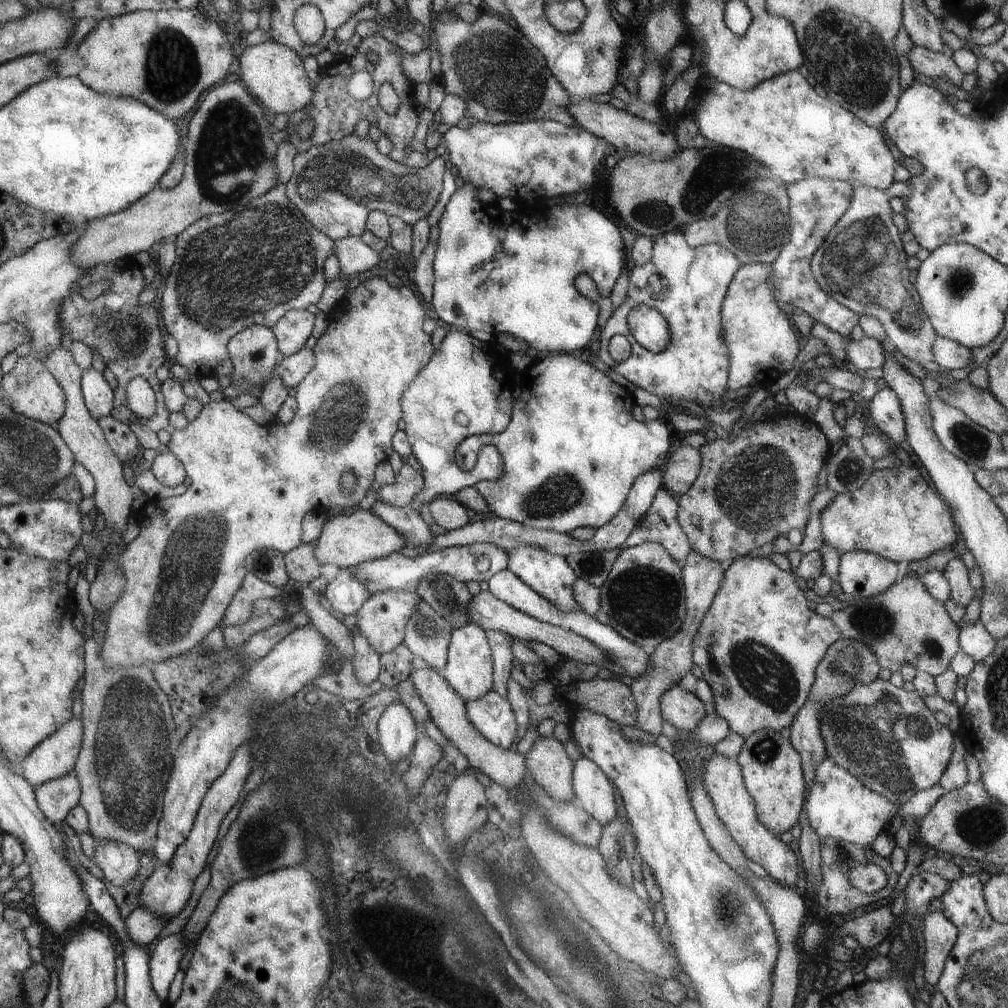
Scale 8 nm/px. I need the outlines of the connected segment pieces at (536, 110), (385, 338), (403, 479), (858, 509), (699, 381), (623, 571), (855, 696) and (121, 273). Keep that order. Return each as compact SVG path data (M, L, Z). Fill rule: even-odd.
M482 10L472 24L464 22L460 17L452 23L441 16L441 23L434 23L430 29L433 28L436 28L439 48L439 54L435 56L440 65L438 80L443 84L445 94L452 93L466 102L466 116L472 121L500 124L550 119L569 127L580 126L569 112L573 98L553 75L545 56L512 21Z
M372 276L372 278L362 281L356 288L348 290L342 302L336 304L332 308L331 314L327 314L326 317L327 329L313 347L314 356L317 359L316 366L306 375L304 382L296 387L297 409L292 422L282 424L275 421L271 425L263 426L244 415L229 401L222 399L219 402L208 402L206 406L202 407L202 412L194 420L189 421L182 430L171 431L171 439L167 443L169 452L182 461L192 483L180 496L150 499L143 506L144 520L139 521L139 534L128 545L128 550L122 556L122 572L126 572L126 578L129 581L126 584L126 596L122 596L122 600L114 606L114 610L109 615L110 634L106 636L106 646L102 650L102 656L106 656L106 664L110 664L112 668L167 661L200 644L206 635L220 624L226 608L233 602L233 596L237 594L248 571L245 567L246 557L252 551L258 550L258 548L274 548L282 553L293 551L296 546L300 546L298 518L302 518L304 512L316 510L317 513L320 513L320 508L326 510L332 504L346 506L348 502L360 502L364 498L364 494L368 492L370 484L375 482L374 470L378 464L390 458L392 436L397 434L398 422L402 418L401 400L404 398L405 392L413 386L413 382L422 368L433 358L436 348L433 345L433 337L428 336L422 330L422 324L426 320L426 310L420 304L418 296L412 290L408 290L408 287L403 285L392 287L384 276ZM346 472L354 472L354 476L356 476L356 484L350 494L342 494L342 490L340 490L340 480Z
M407 460L402 464L395 481L378 489L377 500L395 507L411 505L424 490L425 478L412 468Z
M904 466L876 469L860 488L836 495L820 516L824 544L832 546L834 550L840 553L864 550L888 560L906 560L909 563L924 560L934 552L948 550L948 546L956 540L956 523L950 506L942 500L942 494L936 494L918 472L914 476L914 472Z
M680 229L658 236L653 241L652 252L652 258L644 266L631 265L626 300L600 331L598 356L611 370L658 398L692 402L698 399L702 406L720 410L722 400L718 400L718 404L714 402L726 390L729 355L729 346L723 339L721 312L729 284L742 265L741 260L729 248L719 244L691 246ZM642 302L661 312L668 320L670 344L664 351L653 353L646 350L629 331L628 313ZM615 334L622 334L631 344L631 354L622 362L615 362L608 353L608 342Z
M645 542L636 546L623 546L607 574L606 582L601 586L601 610L608 616L608 625L623 637L634 641L645 650L653 651L660 643L681 630L688 615L686 604L684 567L665 548L665 545Z
M879 677L870 684L856 684L848 694L838 696L826 706L822 706L820 732L826 748L826 757L837 761L852 776L857 776L872 792L878 792L888 800L892 799L901 804L914 800L918 792L926 792L926 788L941 783L941 776L945 774L946 767L953 758L956 743L954 732L949 726L943 726L936 720L934 712L928 709L918 692L898 688Z
M128 258L120 263L100 264L89 270L81 280L83 286L81 291L74 292L74 296L66 300L62 310L62 321L65 322L65 333L70 334L75 342L84 340L94 350L98 350L107 366L116 374L120 385L122 384L118 388L116 410L114 410L114 416L118 420L130 423L136 417L128 396L130 382L136 377L142 377L148 381L155 392L156 412L152 418L148 418L148 422L143 424L154 434L158 434L162 430L170 429L171 412L164 406L160 380L156 376L156 370L166 362L166 352L164 352L164 342L158 326L159 312L152 303L142 306L138 300L140 293L147 287L142 269L143 267L136 260Z

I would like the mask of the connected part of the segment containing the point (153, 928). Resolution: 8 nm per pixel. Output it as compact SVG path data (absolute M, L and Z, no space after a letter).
M140 907L136 908L127 919L128 932L130 932L134 944L142 944L147 947L153 945L162 928L169 922L166 918L156 916L150 910Z

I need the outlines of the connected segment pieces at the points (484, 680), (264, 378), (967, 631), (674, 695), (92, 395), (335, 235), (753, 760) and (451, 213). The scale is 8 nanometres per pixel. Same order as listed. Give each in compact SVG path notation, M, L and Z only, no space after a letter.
M474 623L453 629L448 647L448 662L445 666L441 675L465 698L467 704L490 692L493 688L495 658L485 629Z
M253 325L246 327L244 331L238 332L229 342L230 360L233 360L234 370L232 370L230 386L237 389L240 394L248 394L252 397L260 398L260 393L268 380L270 372L276 364L276 358L280 356L276 348L276 338L274 331L270 327Z
M980 620L967 624L960 630L961 650L976 662L984 660L996 648L997 640L986 630Z
M678 684L662 694L660 708L663 722L668 722L687 734L694 732L694 728L709 711L709 707L697 694L683 689Z
M96 368L85 371L84 378L82 378L82 385L94 418L98 422L102 422L104 418L112 417L115 389L106 380L104 372L100 372Z
M354 132L340 140L308 148L298 153L293 160L294 174L285 184L289 199L297 205L305 216L332 240L342 240L346 236L362 236L373 211L385 212L388 216L402 218L406 224L416 224L426 218L438 202L442 192L442 176L444 176L444 159L436 157L426 167L408 167L394 161L390 156L379 152L376 142L369 136L359 137Z
M764 729L745 737L737 761L744 770L745 786L757 801L757 817L776 836L790 830L805 804L805 771L801 753L780 731Z
M464 182L464 185L460 188L458 187L452 194L439 220L439 239L433 260L435 279L433 282L432 304L440 320L449 324L451 328L461 329L467 334L480 330L480 332L492 334L494 339L498 334L512 334L512 336L528 342L532 352L540 350L543 355L547 353L568 354L573 350L584 348L592 340L592 336L596 332L596 326L598 326L598 304L592 302L590 298L582 296L576 289L574 280L579 274L588 274L596 284L601 296L611 296L614 282L618 282L618 278L622 274L622 266L624 266L624 252L620 252L624 248L624 240L622 240L622 234L618 230L618 224L614 224L611 218L591 206L558 205L554 206L552 213L549 213L547 217L538 216L537 219L533 219L532 224L528 224L528 228L520 228L518 224L502 226L498 222L490 222L490 232L486 232L486 228L482 226L482 208L488 208L488 206L484 206L482 201L483 199L474 192L472 182Z

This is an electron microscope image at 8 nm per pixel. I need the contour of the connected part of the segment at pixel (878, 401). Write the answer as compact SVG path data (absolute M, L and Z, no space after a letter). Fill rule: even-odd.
M884 388L877 392L868 402L870 416L874 420L875 429L884 437L901 444L907 440L907 417L901 397L894 390Z

